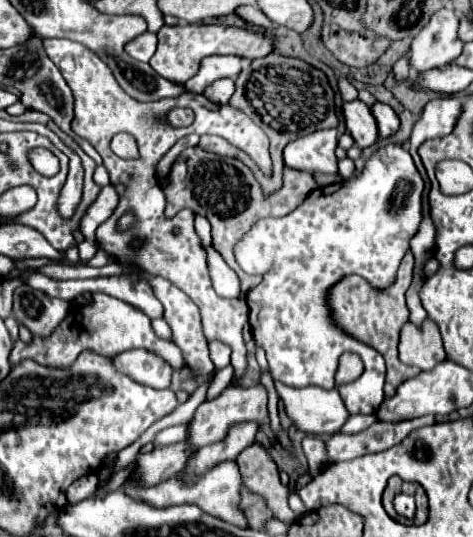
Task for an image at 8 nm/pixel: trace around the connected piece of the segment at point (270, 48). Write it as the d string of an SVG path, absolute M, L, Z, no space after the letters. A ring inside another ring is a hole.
M177 24L177 26L163 26L159 30L159 44L153 60L161 64L161 72L167 72L167 78L173 82L187 82L191 76L197 74L199 62L211 54L235 54L241 58L263 58L275 52L275 36L263 30L251 28L237 28L237 26L223 26L223 24Z

